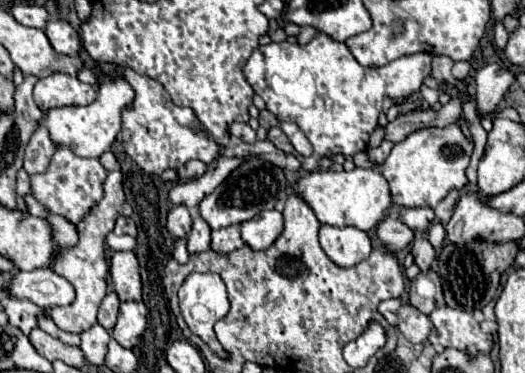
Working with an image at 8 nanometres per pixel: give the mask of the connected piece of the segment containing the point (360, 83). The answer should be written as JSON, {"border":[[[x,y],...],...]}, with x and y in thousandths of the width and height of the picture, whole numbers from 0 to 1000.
{"border":[[[608,86],[581,123],[550,113],[493,123],[467,172],[467,209],[531,327],[562,327],[581,354],[596,386],[596,413],[589,424],[566,413],[535,343],[516,343],[509,370],[531,402],[562,413],[573,445],[596,461],[619,418],[672,418],[695,402],[699,375],[718,338],[730,263],[775,263],[798,247],[806,214],[821,198],[821,161],[825,145],[806,139],[756,155],[730,182],[691,182],[653,113]]]}

